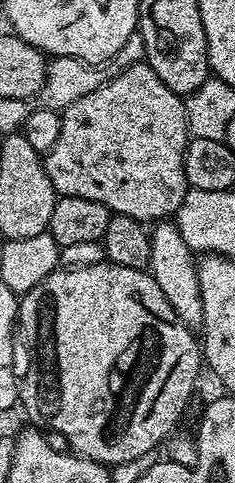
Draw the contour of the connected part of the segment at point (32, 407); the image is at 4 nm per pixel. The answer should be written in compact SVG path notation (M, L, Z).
M105 260L96 263L92 267L80 267L79 269L54 270L48 279L40 279L32 291L21 294L18 302L18 315L16 325L19 330L26 332L26 345L30 348L31 365L27 367L26 374L23 372L20 377L20 405L26 408L26 413L39 426L47 425L55 429L73 452L79 457L90 457L93 461L107 467L114 465L126 465L129 461L138 461L146 457L158 444L165 442L175 432L178 420L186 413L186 407L190 403L190 396L198 385L198 372L204 369L204 353L200 348L200 341L194 338L195 330L185 325L172 311L172 303L164 299L164 291L160 291L156 279L150 276L145 269L133 269L132 267L120 267Z

